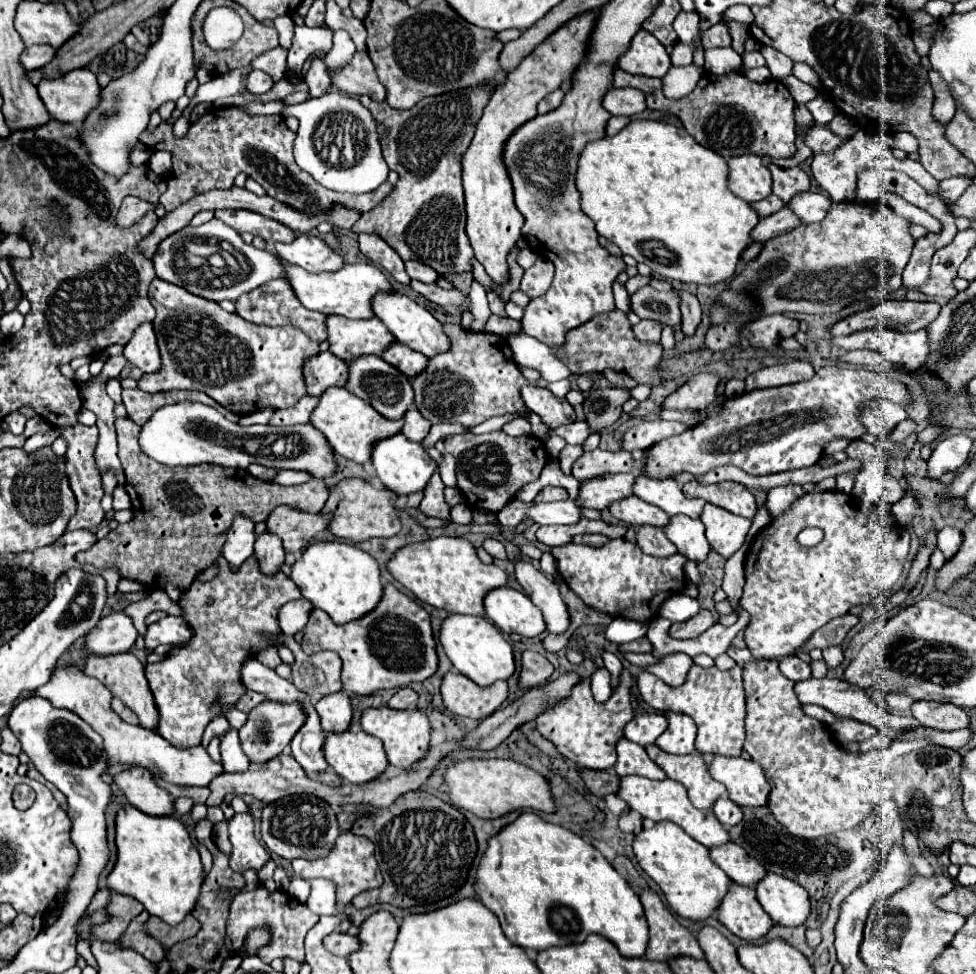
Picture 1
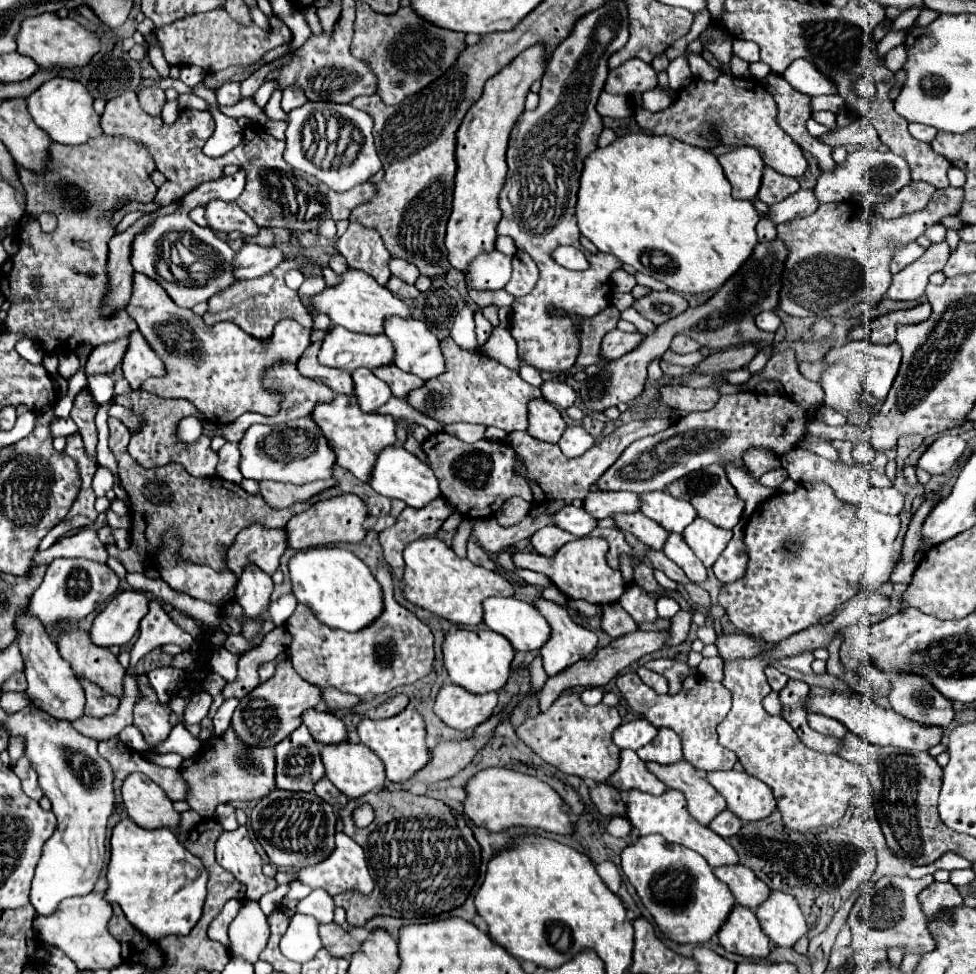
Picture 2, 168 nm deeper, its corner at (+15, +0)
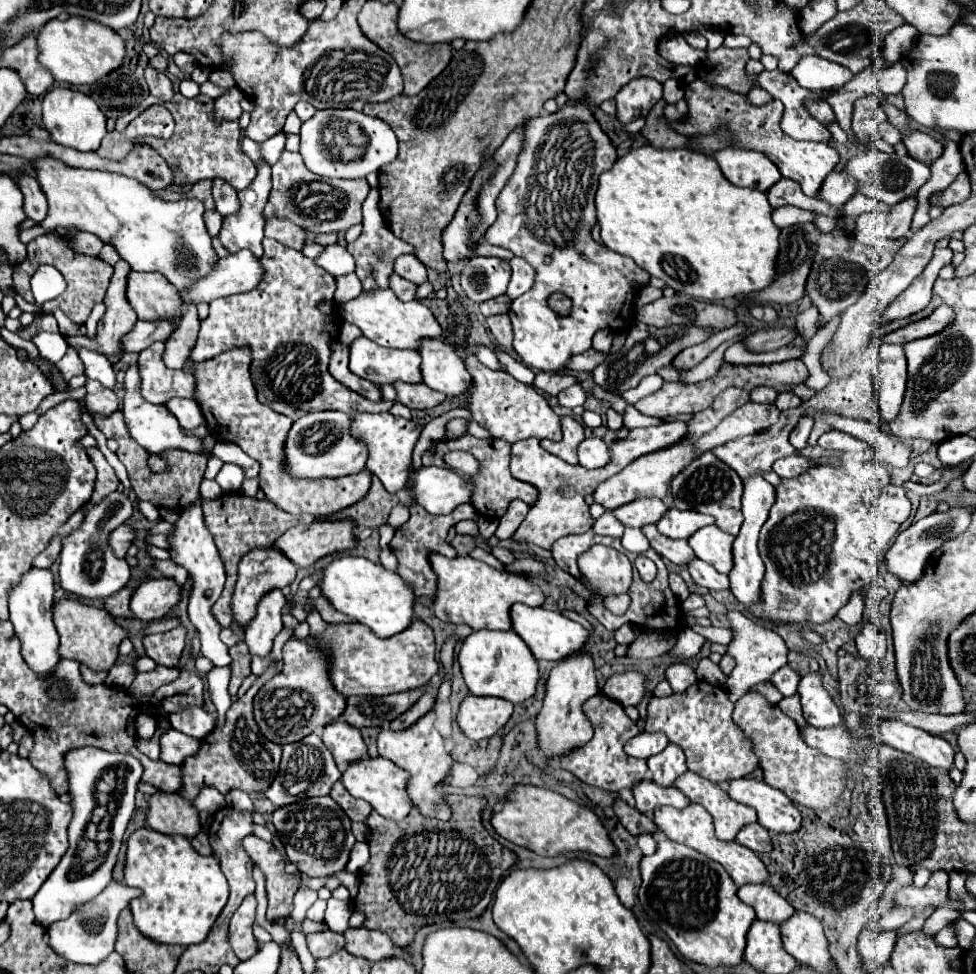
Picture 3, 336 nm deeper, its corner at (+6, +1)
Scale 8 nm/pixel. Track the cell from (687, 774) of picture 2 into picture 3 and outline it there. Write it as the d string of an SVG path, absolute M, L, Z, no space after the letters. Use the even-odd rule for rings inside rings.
M684 772L676 778L674 786L692 802L702 804L714 818L714 830L720 840L734 840L738 828L756 820L754 808L734 802L718 784L694 774Z

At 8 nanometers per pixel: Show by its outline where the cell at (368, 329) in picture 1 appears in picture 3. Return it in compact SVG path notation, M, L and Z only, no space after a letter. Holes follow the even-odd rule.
M360 336L350 344L350 370L378 386L396 380L422 382L418 366L420 358L416 350L384 348L370 342L366 336Z

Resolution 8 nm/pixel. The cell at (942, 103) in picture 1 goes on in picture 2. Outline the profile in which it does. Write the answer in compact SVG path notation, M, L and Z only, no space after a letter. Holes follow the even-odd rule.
M909 123L909 133L911 133L915 139L919 139L919 141L931 143L931 141L935 139L935 135L937 135L937 129L933 129L933 127L929 127L929 125Z

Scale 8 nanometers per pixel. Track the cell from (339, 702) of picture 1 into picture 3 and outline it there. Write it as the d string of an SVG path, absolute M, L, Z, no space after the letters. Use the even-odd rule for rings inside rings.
M336 720L328 726L324 726L322 742L332 752L340 770L344 770L344 766L348 762L354 762L354 760L366 756L366 744L360 736L360 730L350 726L344 720Z

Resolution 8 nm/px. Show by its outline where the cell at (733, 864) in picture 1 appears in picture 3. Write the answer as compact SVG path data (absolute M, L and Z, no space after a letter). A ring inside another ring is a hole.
M766 882L764 884L744 884L738 890L738 896L742 898L742 902L754 908L756 918L760 920L778 924L790 918L790 914L794 912L794 908Z

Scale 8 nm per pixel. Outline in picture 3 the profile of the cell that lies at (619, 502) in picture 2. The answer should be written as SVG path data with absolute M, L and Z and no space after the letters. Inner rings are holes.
M636 498L636 502L628 502L620 508L610 510L624 526L642 528L644 524L656 524L662 514L666 514L668 506L658 498Z

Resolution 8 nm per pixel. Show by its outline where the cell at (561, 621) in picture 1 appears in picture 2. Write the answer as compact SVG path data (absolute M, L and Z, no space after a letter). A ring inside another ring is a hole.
M539 597L535 601L535 607L543 613L543 617L551 625L551 637L549 641L541 647L541 657L543 657L543 667L549 677L559 675L573 663L585 659L587 655L593 653L597 647L597 637L593 631L577 625L567 609Z

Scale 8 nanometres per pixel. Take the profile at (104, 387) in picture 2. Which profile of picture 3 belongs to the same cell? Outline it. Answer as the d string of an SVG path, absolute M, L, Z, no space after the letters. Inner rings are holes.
M78 350L84 368L86 368L86 376L92 380L98 380L102 386L114 390L116 388L116 372L110 364L110 360L102 354L90 352L90 350Z

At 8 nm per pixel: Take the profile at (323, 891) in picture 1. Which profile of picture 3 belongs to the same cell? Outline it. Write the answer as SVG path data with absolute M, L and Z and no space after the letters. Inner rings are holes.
M330 898L330 900L328 900L328 906L326 906L324 922L326 922L334 932L342 932L342 930L348 928L348 918L350 918L350 902Z

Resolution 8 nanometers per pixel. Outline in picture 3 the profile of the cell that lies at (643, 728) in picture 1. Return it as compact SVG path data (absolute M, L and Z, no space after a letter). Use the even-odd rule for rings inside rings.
M640 732L640 734L636 734L634 738L630 738L630 740L626 742L624 752L626 752L628 756L646 760L648 756L658 754L660 750L664 750L666 744L668 744L668 738L666 738L666 734L662 734L662 732Z

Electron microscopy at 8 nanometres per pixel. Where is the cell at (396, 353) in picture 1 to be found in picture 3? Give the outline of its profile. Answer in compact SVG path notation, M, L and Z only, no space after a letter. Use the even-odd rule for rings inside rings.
M394 382L394 388L398 392L398 402L404 406L410 406L410 410L424 410L432 408L446 400L446 396L438 390L432 390L424 382L408 384L408 382Z

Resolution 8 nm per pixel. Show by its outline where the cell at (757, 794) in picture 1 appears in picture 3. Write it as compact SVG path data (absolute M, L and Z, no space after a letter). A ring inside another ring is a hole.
M738 778L730 780L728 796L740 804L752 806L758 814L758 822L770 832L794 832L800 828L800 812L790 798L764 780Z

